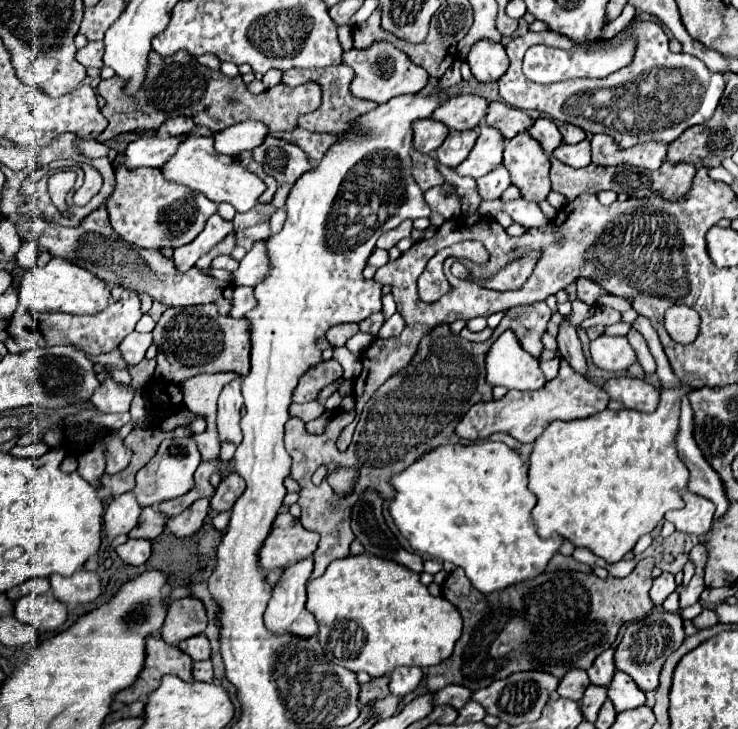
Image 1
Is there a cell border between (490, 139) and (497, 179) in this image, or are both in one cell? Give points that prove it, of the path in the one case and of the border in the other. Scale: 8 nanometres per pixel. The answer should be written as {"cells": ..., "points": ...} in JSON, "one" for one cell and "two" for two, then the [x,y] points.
{"cells":"two","points":[[476,179],[479,179],[485,176],[486,174],[489,174],[497,165],[503,163]]}

